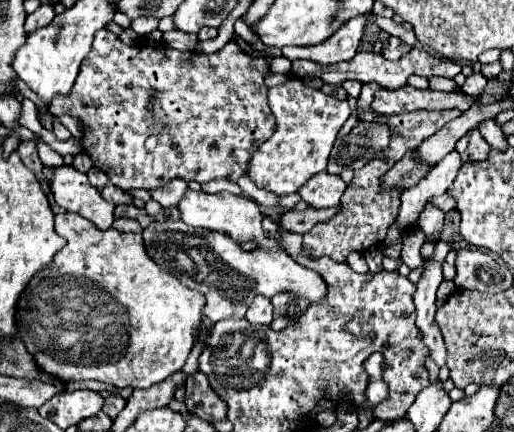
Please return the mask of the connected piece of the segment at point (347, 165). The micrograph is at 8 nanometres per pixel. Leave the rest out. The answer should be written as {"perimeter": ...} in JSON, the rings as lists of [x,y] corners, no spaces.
{"perimeter":[[[357,122],[357,126],[345,138],[335,140],[331,162],[327,162],[327,172],[341,174],[343,170],[357,170],[379,150],[385,150],[389,142],[391,132],[385,124]]]}

